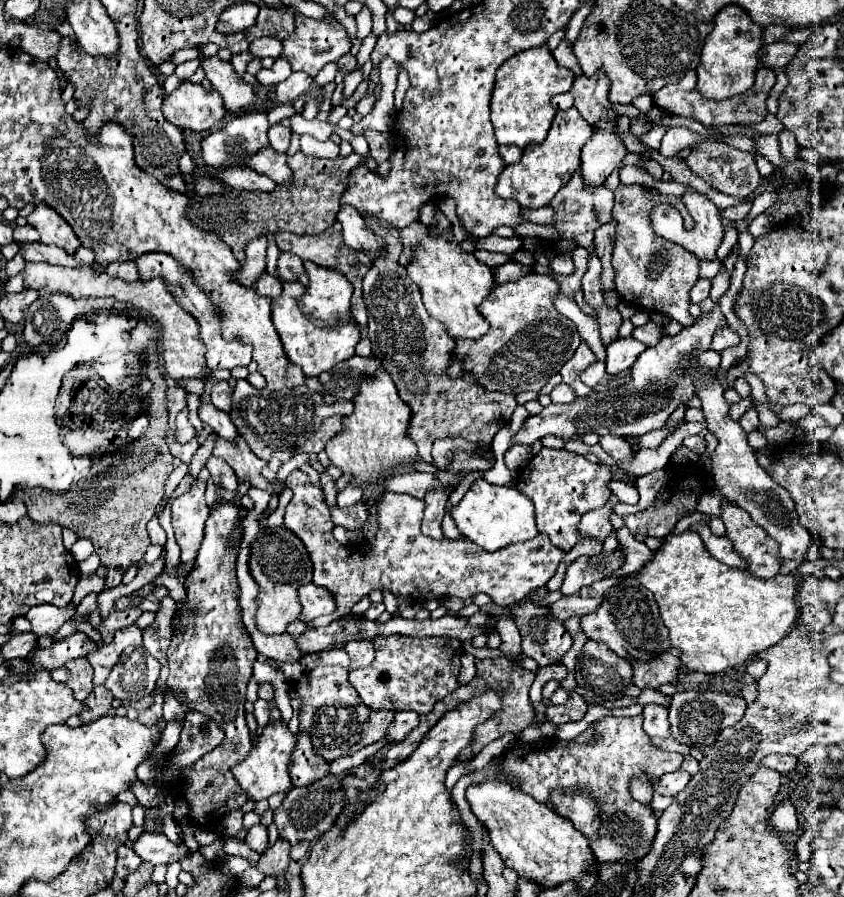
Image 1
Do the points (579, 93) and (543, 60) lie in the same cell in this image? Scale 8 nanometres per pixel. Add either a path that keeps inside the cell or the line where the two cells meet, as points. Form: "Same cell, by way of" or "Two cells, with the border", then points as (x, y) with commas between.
Two cells, with the border (557, 111), (552, 106), (551, 99), (564, 92), (568, 92), (574, 83), (575, 76)

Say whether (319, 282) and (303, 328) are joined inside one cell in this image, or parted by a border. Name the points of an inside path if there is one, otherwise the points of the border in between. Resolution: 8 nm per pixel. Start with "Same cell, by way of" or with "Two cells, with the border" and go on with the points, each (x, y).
Two cells, with the border (305, 287), (305, 292), (299, 301), (299, 307), (302, 314), (307, 316), (312, 321), (312, 324), (321, 327), (337, 327), (347, 323), (357, 324)

